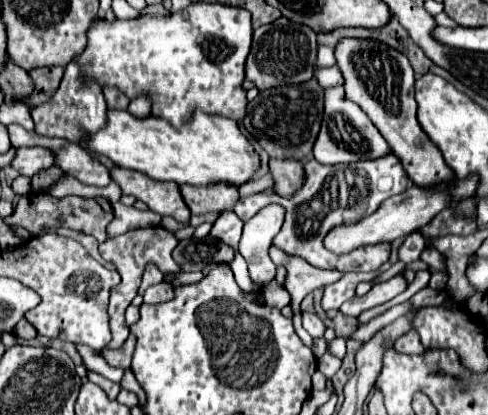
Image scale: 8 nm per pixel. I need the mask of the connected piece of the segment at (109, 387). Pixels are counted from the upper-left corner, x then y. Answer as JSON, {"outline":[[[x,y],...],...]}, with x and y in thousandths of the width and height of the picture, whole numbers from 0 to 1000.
{"outline":[[[178,894],[178,913],[182,913],[186,923],[195,923],[195,928],[203,928],[203,933],[219,947],[223,961],[236,961],[236,957],[240,957],[240,947],[244,947],[244,923],[232,923],[232,918],[215,913],[211,904],[203,904],[203,899],[195,899],[195,894]]]}

